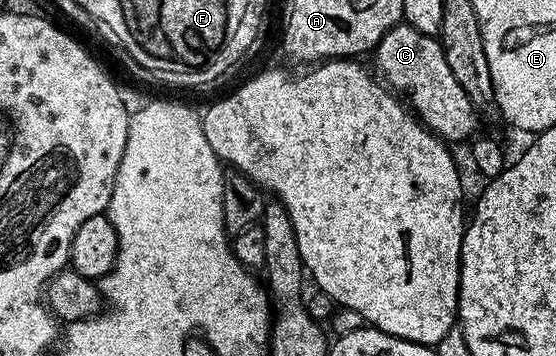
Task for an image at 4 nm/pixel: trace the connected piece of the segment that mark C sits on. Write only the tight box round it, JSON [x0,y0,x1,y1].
[372,24,479,144]

